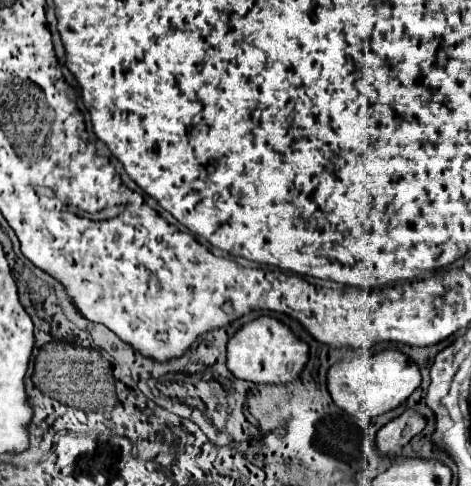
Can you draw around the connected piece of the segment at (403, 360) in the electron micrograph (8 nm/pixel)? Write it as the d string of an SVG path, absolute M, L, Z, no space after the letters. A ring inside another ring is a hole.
M384 349L380 357L384 361L380 359L376 365L362 365L362 357L354 357L350 361L338 361L328 369L328 391L334 403L358 419L372 419L402 405L420 385L420 369L406 353Z

